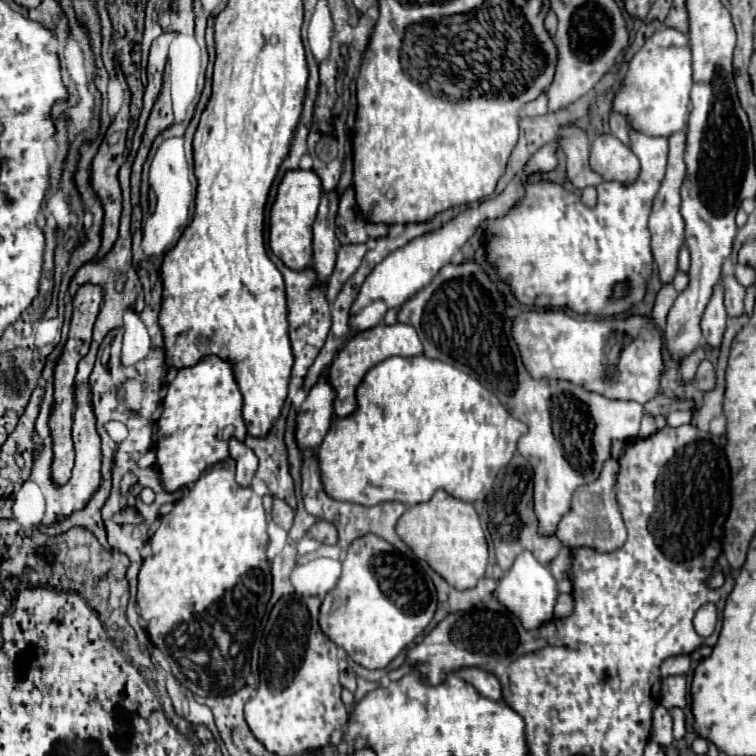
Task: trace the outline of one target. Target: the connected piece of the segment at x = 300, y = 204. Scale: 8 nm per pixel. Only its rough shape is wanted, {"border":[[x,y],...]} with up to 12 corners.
{"border":[[288,170],[270,208],[270,250],[288,268],[312,256],[322,184]]}

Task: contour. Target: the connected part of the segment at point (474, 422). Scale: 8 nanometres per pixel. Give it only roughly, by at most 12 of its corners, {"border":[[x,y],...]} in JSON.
{"border":[[424,354],[316,452],[330,498],[484,500],[526,424]]}

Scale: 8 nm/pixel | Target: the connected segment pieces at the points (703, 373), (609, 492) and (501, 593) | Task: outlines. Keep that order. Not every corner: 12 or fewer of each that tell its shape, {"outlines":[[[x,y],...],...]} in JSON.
{"outlines":[[[708,360],[698,366],[694,382],[702,392],[716,386],[716,372]],[[618,462],[578,488],[556,536],[614,552],[626,542],[616,504]],[[522,552],[498,580],[498,602],[522,626],[554,618],[550,570]]]}

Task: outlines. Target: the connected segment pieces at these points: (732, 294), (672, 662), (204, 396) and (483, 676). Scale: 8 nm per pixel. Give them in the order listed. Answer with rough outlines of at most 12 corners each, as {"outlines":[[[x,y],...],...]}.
{"outlines":[[[722,276],[724,306],[730,318],[744,314],[744,286]],[[672,656],[660,664],[660,674],[686,674],[688,656]],[[228,362],[178,370],[162,400],[156,468],[166,492],[242,442]],[[462,668],[458,676],[484,698],[500,700],[502,690],[494,674]]]}

